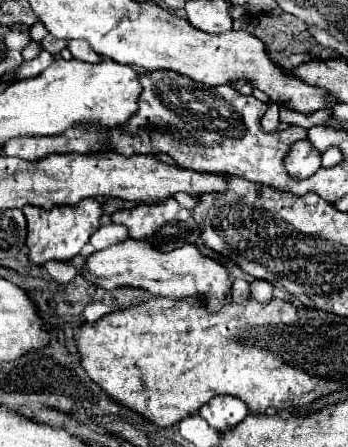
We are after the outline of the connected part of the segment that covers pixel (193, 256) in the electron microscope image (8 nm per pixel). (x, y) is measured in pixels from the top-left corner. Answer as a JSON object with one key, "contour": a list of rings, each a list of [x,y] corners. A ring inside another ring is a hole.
{"contour":[[[127,238],[119,244],[113,244],[111,248],[93,252],[87,258],[81,272],[89,282],[105,290],[117,290],[129,286],[129,288],[147,290],[153,296],[169,296],[169,298],[205,296],[207,298],[205,304],[209,312],[217,312],[219,308],[231,302],[229,270],[217,260],[199,254],[195,244],[185,244],[183,248],[171,252],[159,252],[157,248],[151,248],[147,240]]]}

